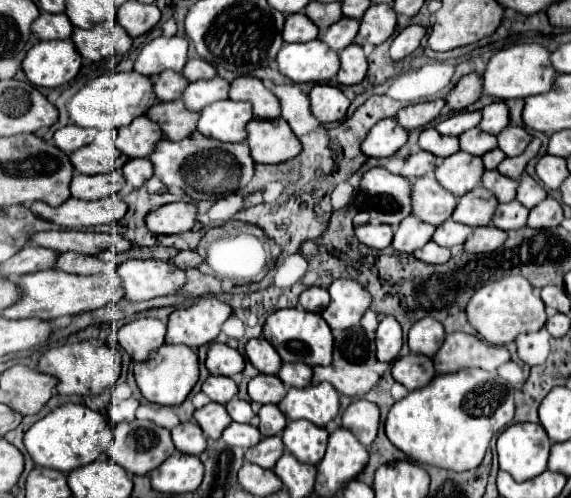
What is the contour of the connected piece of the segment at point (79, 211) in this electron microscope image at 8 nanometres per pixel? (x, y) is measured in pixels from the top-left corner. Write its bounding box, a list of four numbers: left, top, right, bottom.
[30,196,128,230]

